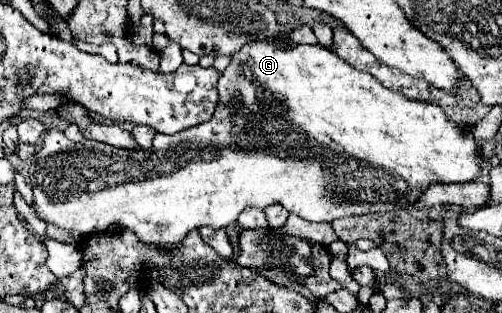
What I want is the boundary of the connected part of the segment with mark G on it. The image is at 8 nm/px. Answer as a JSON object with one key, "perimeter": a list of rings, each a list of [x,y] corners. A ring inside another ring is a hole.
{"perimeter":[[[256,41],[256,43],[250,43],[250,45],[244,45],[238,53],[234,53],[232,55],[232,63],[226,67],[226,71],[222,73],[222,77],[220,77],[220,81],[218,81],[218,93],[220,93],[220,101],[218,101],[218,107],[216,107],[216,113],[212,115],[212,119],[210,121],[206,121],[206,123],[200,123],[200,125],[196,125],[196,127],[190,127],[190,129],[184,129],[184,131],[180,131],[180,133],[174,133],[174,135],[160,135],[160,133],[156,133],[156,141],[154,141],[154,147],[150,149],[150,151],[126,151],[126,149],[116,149],[116,147],[110,147],[110,145],[106,145],[106,143],[98,143],[98,141],[92,141],[92,139],[84,139],[84,141],[80,141],[80,143],[74,143],[74,141],[70,141],[60,129],[50,129],[50,131],[46,131],[46,135],[44,135],[44,139],[42,139],[42,145],[40,145],[40,149],[36,149],[36,153],[34,153],[34,157],[32,157],[32,169],[30,169],[30,185],[32,185],[32,191],[34,191],[34,209],[36,209],[36,213],[38,213],[38,217],[42,219],[42,221],[46,221],[46,223],[54,223],[54,225],[58,225],[58,227],[62,227],[62,229],[68,229],[68,231],[78,231],[80,235],[92,235],[92,233],[104,233],[112,223],[120,223],[122,227],[126,227],[126,229],[130,229],[130,231],[134,231],[136,235],[138,235],[138,239],[140,241],[144,241],[146,245],[154,245],[154,247],[164,247],[164,249],[180,249],[180,245],[182,245],[182,239],[192,231],[192,229],[200,229],[200,227],[204,227],[204,225],[208,225],[208,227],[214,227],[214,229],[222,229],[222,227],[226,227],[226,225],[230,225],[230,223],[234,223],[236,219],[238,219],[238,215],[246,209],[246,207],[258,207],[258,209],[264,209],[264,207],[268,207],[268,205],[282,205],[286,211],[290,211],[290,213],[296,213],[298,217],[302,217],[302,219],[306,219],[306,221],[314,221],[314,223],[322,223],[322,221],[334,221],[334,219],[338,219],[338,217],[346,217],[346,215],[364,215],[364,213],[384,213],[384,211],[390,211],[390,209],[394,209],[394,205],[398,205],[398,207],[408,207],[408,205],[414,205],[416,201],[418,201],[418,197],[430,187],[430,185],[434,185],[434,183],[468,183],[468,181],[474,181],[478,175],[480,175],[480,171],[482,171],[482,157],[480,157],[480,147],[476,145],[476,141],[474,141],[474,135],[472,135],[472,131],[470,129],[462,129],[462,127],[458,127],[458,125],[454,125],[448,117],[446,117],[446,113],[442,111],[442,107],[440,105],[434,105],[434,103],[424,103],[424,101],[414,101],[414,99],[408,99],[408,97],[404,97],[402,93],[398,93],[398,91],[390,91],[390,89],[386,89],[384,85],[380,85],[372,75],[368,75],[368,73],[364,73],[364,71],[356,71],[354,67],[350,67],[350,65],[346,65],[346,61],[342,61],[332,49],[326,49],[326,47],[322,47],[322,45],[296,45],[294,49],[286,49],[286,41],[282,41],[282,43],[276,43],[276,41]]]}

